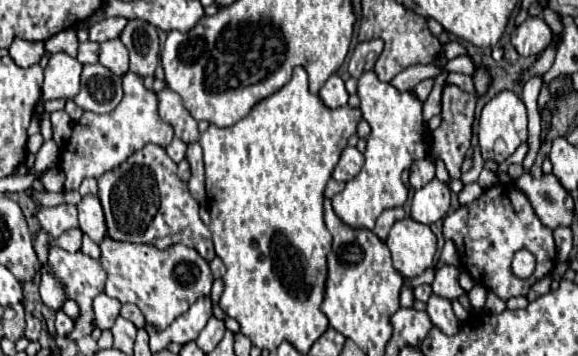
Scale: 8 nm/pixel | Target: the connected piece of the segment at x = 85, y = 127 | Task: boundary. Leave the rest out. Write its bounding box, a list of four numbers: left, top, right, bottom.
[59,73,173,193]

